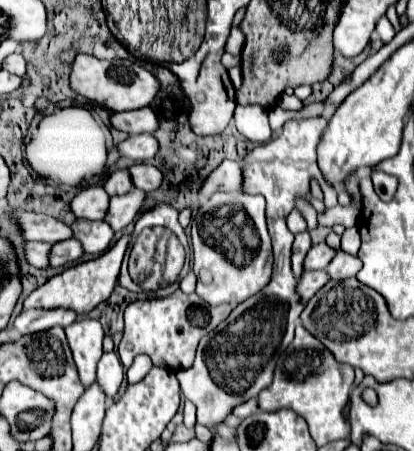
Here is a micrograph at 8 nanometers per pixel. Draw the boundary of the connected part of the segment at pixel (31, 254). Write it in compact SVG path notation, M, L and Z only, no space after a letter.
M32 241L26 245L26 259L30 265L34 267L40 267L40 269L46 269L50 267L48 265L48 253L50 253L52 245L48 243L42 243L42 241Z

